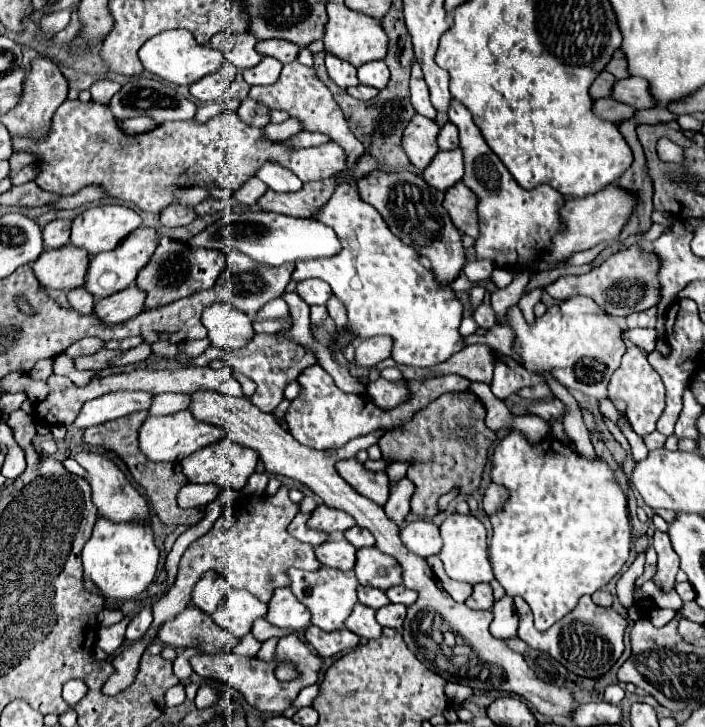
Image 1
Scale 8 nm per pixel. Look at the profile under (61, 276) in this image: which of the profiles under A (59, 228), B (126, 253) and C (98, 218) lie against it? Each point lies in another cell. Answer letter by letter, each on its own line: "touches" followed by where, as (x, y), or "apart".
A: touches (57, 247)
B: touches (86, 271)
C: touches (80, 247)

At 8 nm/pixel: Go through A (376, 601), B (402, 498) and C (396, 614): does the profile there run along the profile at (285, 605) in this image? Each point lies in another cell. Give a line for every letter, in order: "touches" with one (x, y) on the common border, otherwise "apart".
A: apart
B: apart
C: apart

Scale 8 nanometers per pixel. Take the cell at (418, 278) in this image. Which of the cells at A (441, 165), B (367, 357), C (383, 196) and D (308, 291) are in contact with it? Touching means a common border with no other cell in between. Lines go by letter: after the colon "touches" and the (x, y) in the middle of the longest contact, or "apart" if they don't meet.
A: apart
B: touches (381, 335)
C: touches (385, 222)
D: touches (320, 279)

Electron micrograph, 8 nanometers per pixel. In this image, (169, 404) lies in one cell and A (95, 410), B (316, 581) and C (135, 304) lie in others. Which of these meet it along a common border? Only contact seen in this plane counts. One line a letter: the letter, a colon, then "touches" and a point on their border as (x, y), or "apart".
A: touches (150, 402)
B: apart
C: apart

